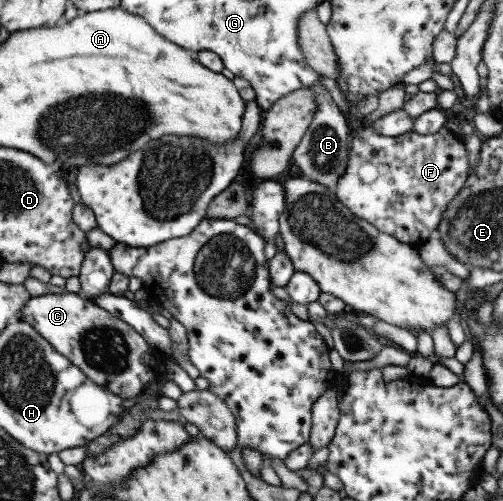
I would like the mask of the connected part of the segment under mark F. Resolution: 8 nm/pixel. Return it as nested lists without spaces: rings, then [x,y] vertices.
[[[446,125],[432,135],[420,135],[414,130],[400,137],[379,136],[374,128],[366,127],[352,140],[348,167],[338,180],[335,196],[352,214],[366,220],[380,232],[395,236],[400,242],[418,245],[438,228],[448,204],[465,188],[468,158],[464,142]]]

